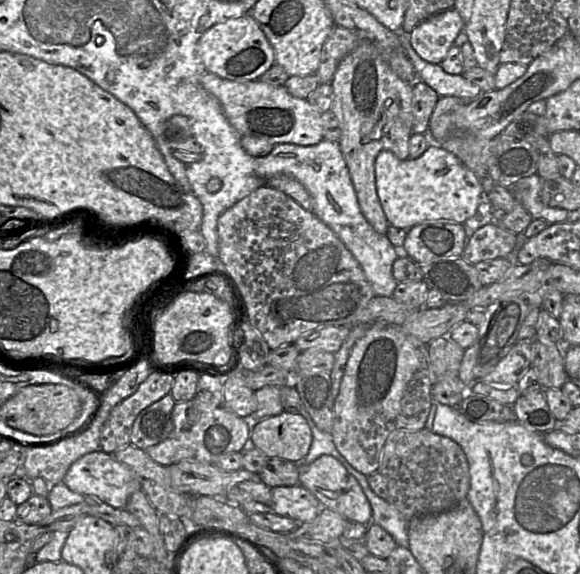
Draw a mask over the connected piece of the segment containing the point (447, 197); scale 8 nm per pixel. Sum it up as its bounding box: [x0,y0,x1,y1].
[375,145,484,229]

